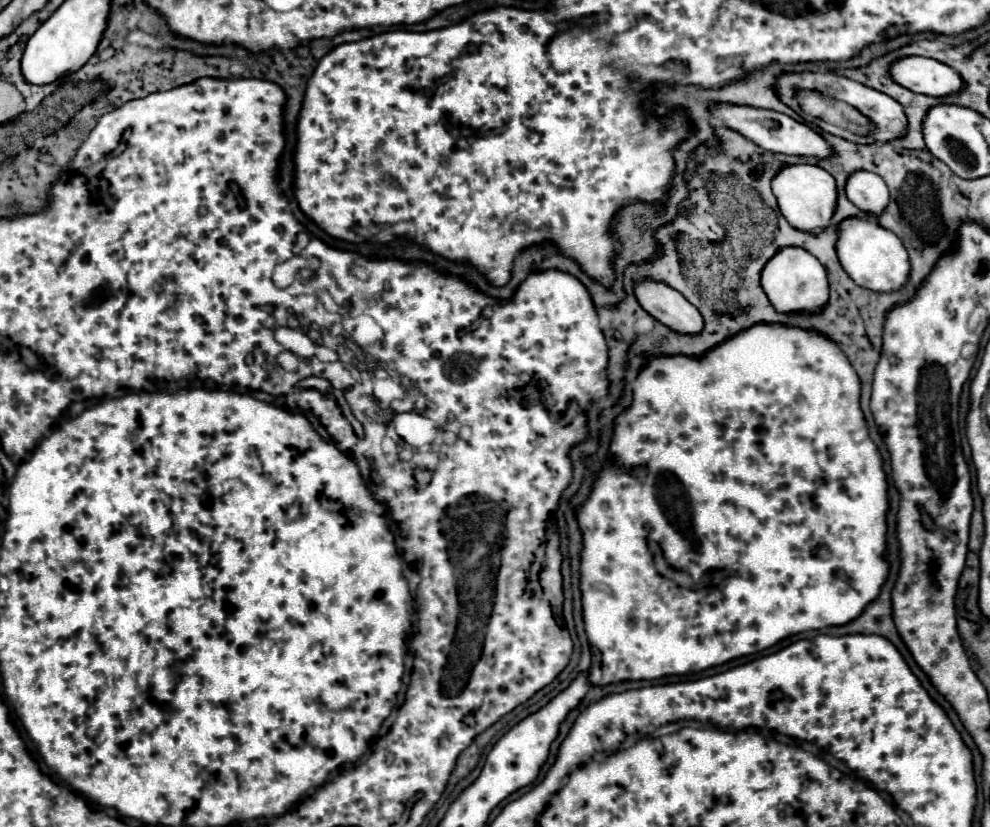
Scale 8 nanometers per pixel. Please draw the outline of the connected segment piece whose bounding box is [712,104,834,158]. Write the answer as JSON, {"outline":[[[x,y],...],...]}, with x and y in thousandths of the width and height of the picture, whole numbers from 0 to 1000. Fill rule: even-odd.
{"outline":[[[723,126],[719,131],[719,140],[739,157],[747,160],[756,169],[764,172],[772,181],[778,184],[788,184],[788,186],[802,186],[802,189],[820,189],[820,191],[838,191],[842,189],[840,177],[818,152],[812,148],[806,148],[794,138],[788,135],[778,135],[778,133],[768,133],[768,131],[758,131],[758,128],[739,128],[739,126]]]}

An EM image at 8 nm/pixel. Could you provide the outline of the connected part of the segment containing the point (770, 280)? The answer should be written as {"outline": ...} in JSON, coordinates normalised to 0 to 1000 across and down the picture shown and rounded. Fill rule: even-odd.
{"outline":[[[790,300],[774,322],[770,329],[770,348],[780,365],[782,375],[788,380],[824,380],[828,377],[836,365],[836,336],[832,322],[814,302],[810,300]]]}

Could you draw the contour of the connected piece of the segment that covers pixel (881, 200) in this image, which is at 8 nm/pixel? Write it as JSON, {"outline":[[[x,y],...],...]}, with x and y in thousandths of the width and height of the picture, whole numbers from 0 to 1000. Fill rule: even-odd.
{"outline":[[[875,206],[863,208],[857,215],[855,237],[861,247],[865,247],[869,254],[873,254],[881,261],[891,259],[891,254],[895,254],[895,249],[899,244],[897,225],[893,222],[893,218],[887,210],[881,210]]]}

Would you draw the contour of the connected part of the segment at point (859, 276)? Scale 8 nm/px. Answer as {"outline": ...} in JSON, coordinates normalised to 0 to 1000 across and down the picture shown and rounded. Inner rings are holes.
{"outline":[[[869,264],[853,266],[848,271],[848,288],[844,302],[851,324],[871,348],[877,348],[881,353],[903,353],[913,348],[913,343],[917,341],[919,312],[915,307],[913,295],[903,281],[891,276],[885,268]]]}

